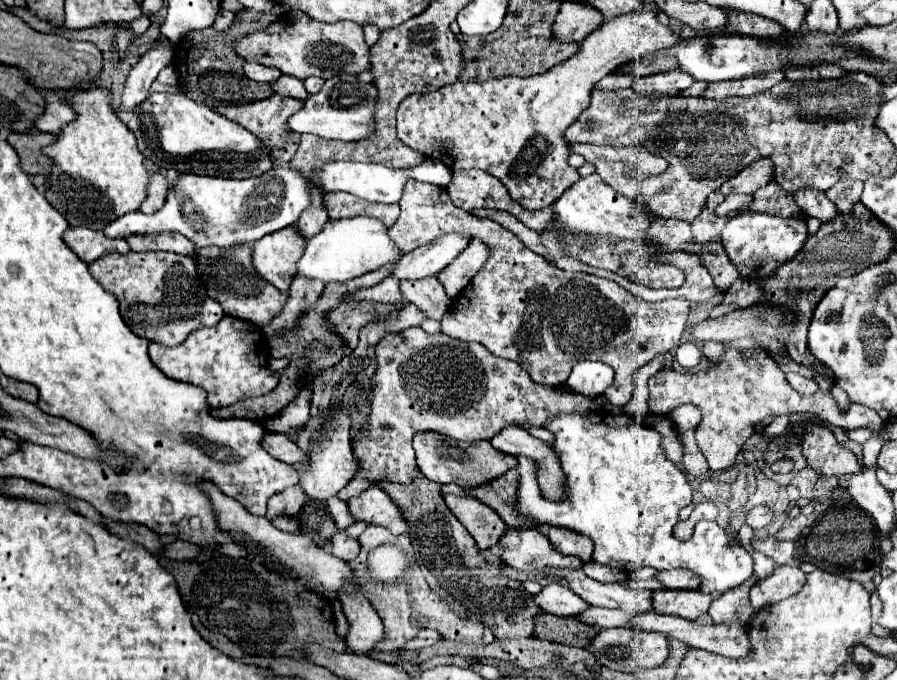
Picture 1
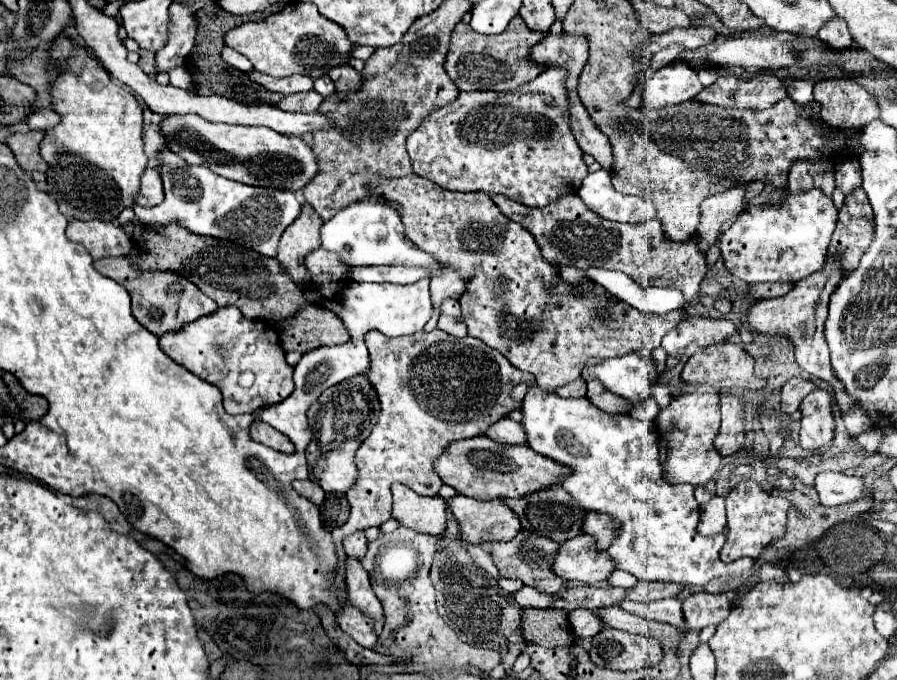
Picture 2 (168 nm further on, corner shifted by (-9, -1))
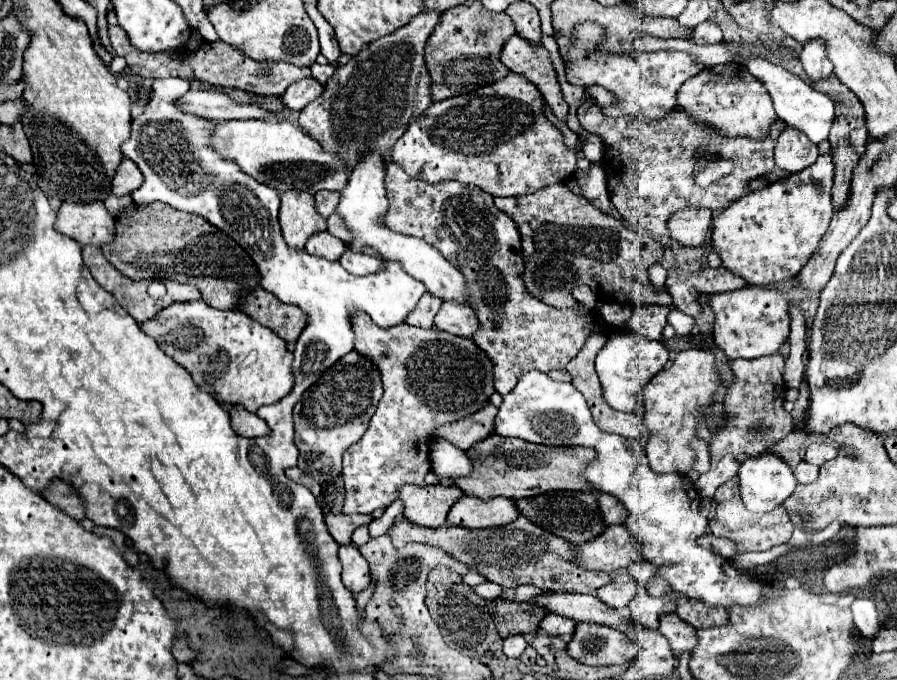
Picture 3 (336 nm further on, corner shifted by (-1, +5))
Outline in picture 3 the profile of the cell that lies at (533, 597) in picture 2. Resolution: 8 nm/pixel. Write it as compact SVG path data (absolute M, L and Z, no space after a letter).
M494 582L476 584L476 586L472 586L472 590L474 590L478 596L486 598L486 600L496 600L496 598L500 598L500 594L502 594L502 588L500 588L498 584L494 584Z

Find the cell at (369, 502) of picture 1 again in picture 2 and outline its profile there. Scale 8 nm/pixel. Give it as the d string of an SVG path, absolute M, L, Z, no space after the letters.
M392 484L392 518L424 534L440 534L446 526L446 502L440 496L418 496L414 490Z

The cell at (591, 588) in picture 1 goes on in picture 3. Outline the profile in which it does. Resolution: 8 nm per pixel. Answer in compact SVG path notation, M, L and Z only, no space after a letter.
M676 614L660 616L660 632L664 636L668 636L668 642L674 652L694 650L694 646L698 642L696 630L690 624L686 624L684 620L680 620Z

